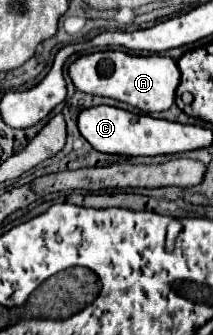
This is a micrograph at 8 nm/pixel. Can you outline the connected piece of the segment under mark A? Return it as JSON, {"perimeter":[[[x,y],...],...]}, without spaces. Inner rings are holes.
{"perimeter":[[[121,50],[85,54],[69,66],[69,76],[79,92],[113,98],[139,108],[145,114],[169,110],[175,102],[175,90],[181,80],[177,62],[173,58],[157,56],[157,54],[131,56]]]}

